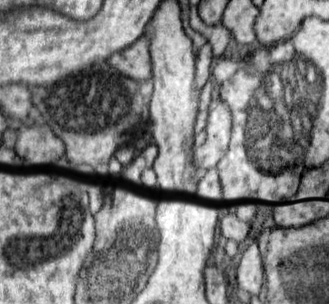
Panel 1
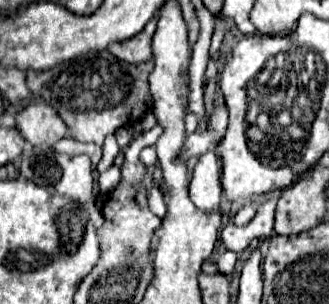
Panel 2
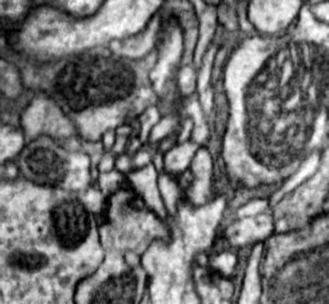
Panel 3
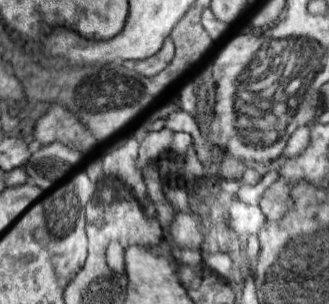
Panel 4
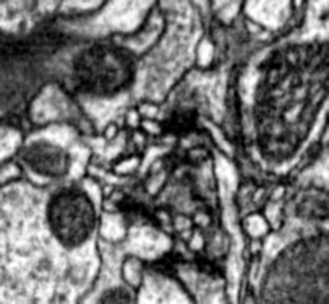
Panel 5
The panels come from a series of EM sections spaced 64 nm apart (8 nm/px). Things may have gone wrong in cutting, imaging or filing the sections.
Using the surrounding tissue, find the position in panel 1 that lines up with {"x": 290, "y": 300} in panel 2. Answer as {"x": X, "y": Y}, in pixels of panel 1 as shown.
{"x": 290, "y": 285}

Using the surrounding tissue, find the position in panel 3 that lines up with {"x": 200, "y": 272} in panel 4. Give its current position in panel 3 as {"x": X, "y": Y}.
{"x": 202, "y": 269}

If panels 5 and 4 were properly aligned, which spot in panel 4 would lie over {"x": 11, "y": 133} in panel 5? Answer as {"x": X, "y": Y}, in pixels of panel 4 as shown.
{"x": 19, "y": 146}

